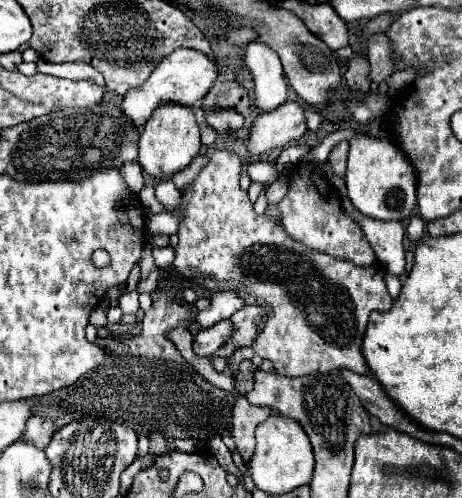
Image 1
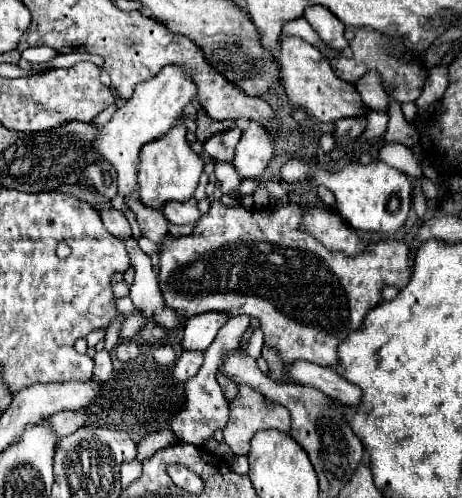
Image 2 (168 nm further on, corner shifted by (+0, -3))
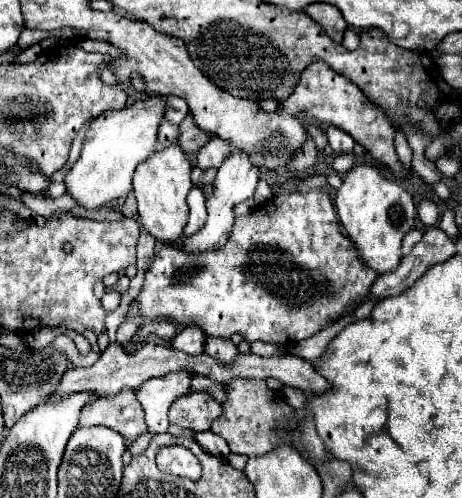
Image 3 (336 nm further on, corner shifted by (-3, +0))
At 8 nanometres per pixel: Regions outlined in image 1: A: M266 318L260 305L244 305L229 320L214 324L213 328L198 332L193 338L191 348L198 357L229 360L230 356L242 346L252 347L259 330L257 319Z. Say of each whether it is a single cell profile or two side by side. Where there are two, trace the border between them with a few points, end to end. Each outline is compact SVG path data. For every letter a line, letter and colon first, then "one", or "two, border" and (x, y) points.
A: two, border (229, 320), (231, 327), (230, 335), (212, 354), (212, 357)

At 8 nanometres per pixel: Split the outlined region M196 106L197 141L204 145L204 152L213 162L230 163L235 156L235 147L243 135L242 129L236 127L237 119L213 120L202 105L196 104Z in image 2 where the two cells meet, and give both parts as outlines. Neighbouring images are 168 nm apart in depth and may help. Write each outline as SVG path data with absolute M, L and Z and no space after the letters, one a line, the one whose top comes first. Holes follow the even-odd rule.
M196 104L197 106L197 120L195 122L197 126L197 131L195 131L195 135L197 137L197 141L202 144L212 137L212 135L217 134L219 132L224 132L227 129L232 129L238 125L237 119L233 120L213 120L202 105Z
M238 127L214 134L203 143L204 152L211 157L213 162L230 163L234 159L235 147L242 135L243 131Z

